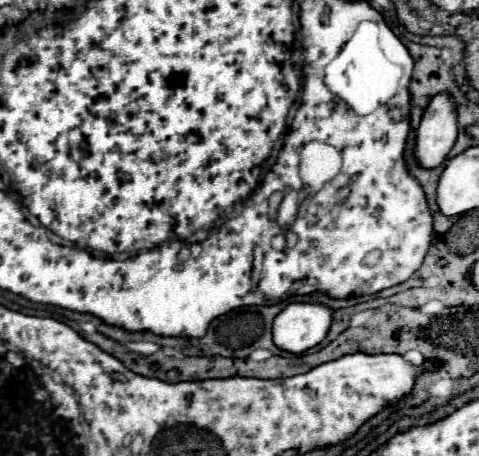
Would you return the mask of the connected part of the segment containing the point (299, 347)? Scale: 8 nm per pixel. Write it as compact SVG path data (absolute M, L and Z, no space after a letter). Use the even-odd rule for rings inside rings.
M290 303L272 325L274 343L288 353L304 353L316 347L328 333L332 309L316 303Z

